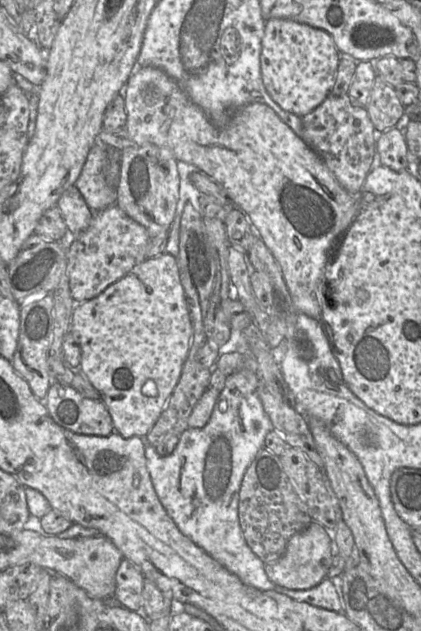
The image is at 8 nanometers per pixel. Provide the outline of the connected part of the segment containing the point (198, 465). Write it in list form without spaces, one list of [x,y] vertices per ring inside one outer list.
[[[248,354],[245,355],[245,365],[243,368],[238,370],[235,373],[232,373],[227,376],[225,386],[223,390],[220,392],[217,401],[215,403],[214,409],[212,411],[211,417],[207,424],[202,428],[188,428],[185,430],[179,438],[179,442],[174,449],[174,451],[168,455],[168,456],[161,456],[156,448],[150,444],[147,444],[145,447],[145,456],[146,456],[146,466],[148,469],[148,472],[150,474],[150,478],[152,481],[152,484],[154,486],[154,489],[158,495],[158,498],[164,508],[166,509],[169,516],[174,520],[176,525],[178,526],[179,530],[189,537],[193,542],[195,542],[198,546],[200,546],[203,550],[205,550],[212,558],[214,558],[216,561],[218,561],[221,565],[223,565],[228,571],[235,574],[244,584],[249,585],[251,587],[254,587],[260,591],[274,591],[279,594],[283,594],[288,596],[289,598],[297,601],[297,602],[303,602],[307,603],[312,606],[316,606],[319,608],[323,608],[326,610],[334,611],[334,612],[341,612],[343,613],[343,603],[341,599],[339,598],[336,589],[334,585],[331,582],[331,579],[325,578],[321,583],[319,583],[317,586],[307,589],[307,590],[290,590],[286,589],[284,587],[278,586],[274,584],[269,578],[267,577],[265,573],[265,564],[253,553],[253,551],[249,548],[247,545],[245,538],[243,536],[243,532],[241,530],[240,522],[239,522],[239,511],[238,511],[238,504],[239,504],[239,493],[240,488],[242,484],[242,480],[244,477],[244,474],[251,464],[251,462],[254,460],[257,453],[265,447],[265,437],[268,432],[273,430],[272,422],[267,415],[267,413],[264,410],[263,404],[261,402],[261,399],[258,394],[258,383],[259,378],[258,374],[256,372],[256,361],[252,357],[252,355]]]

